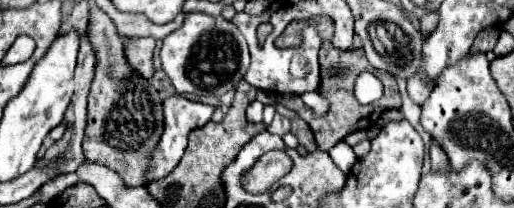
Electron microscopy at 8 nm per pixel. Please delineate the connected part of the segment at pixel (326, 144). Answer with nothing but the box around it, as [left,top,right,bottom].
[278,43,402,151]

